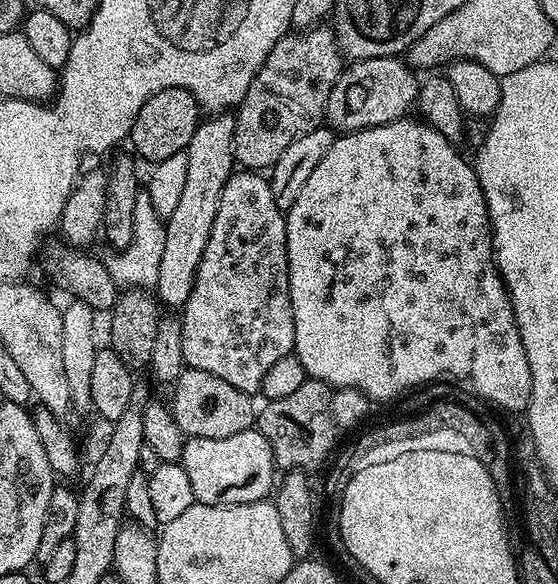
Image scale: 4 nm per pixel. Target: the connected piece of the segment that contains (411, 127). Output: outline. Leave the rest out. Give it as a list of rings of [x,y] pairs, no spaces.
[[[403,118],[396,122],[388,122],[384,126],[372,126],[371,128],[361,128],[359,132],[351,132],[342,134],[337,137],[332,146],[332,150],[328,150],[328,154],[324,154],[324,159],[320,161],[320,166],[316,166],[316,170],[312,170],[312,175],[308,177],[308,182],[304,182],[304,186],[300,190],[300,195],[296,197],[296,202],[292,202],[292,206],[285,213],[286,218],[286,253],[288,254],[288,286],[290,287],[290,301],[292,302],[292,318],[294,319],[294,351],[293,355],[300,358],[300,362],[304,366],[307,377],[312,380],[322,380],[330,385],[331,389],[355,388],[362,391],[371,401],[377,400],[394,400],[398,395],[409,393],[411,390],[421,389],[427,384],[445,381],[445,376],[451,376],[454,380],[463,380],[466,384],[474,387],[474,392],[478,396],[483,396],[490,404],[495,404],[498,408],[503,408],[506,412],[525,413],[526,408],[530,404],[530,395],[532,394],[532,370],[528,366],[528,354],[524,354],[524,342],[520,338],[520,330],[518,323],[514,317],[512,310],[512,302],[510,296],[506,293],[506,284],[502,280],[502,275],[498,272],[498,266],[494,262],[494,238],[490,235],[490,225],[486,219],[486,203],[484,202],[484,194],[482,187],[478,181],[478,175],[474,172],[474,165],[469,159],[465,160],[460,153],[457,152],[455,145],[448,138],[444,138],[444,134],[440,134],[427,124],[421,118]]]

